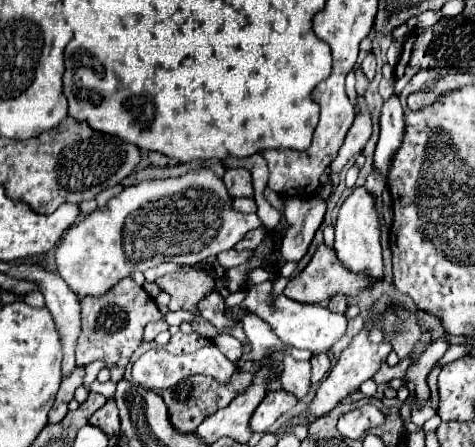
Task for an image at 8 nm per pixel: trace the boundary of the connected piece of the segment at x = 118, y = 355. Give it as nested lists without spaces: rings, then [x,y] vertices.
[[[131,278],[119,282],[107,296],[87,298],[81,300],[81,334],[77,340],[77,366],[87,366],[95,360],[103,360],[105,366],[111,370],[111,380],[119,382],[125,374],[127,362],[135,348],[141,344],[141,334],[145,324],[159,320],[166,321],[169,326],[180,326],[183,321],[192,324],[194,315],[185,310],[168,311],[161,314],[155,300],[145,292],[143,287],[137,286]]]

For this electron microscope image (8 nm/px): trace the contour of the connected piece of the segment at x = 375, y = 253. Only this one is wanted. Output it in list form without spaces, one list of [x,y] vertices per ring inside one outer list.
[[[353,188],[351,196],[343,202],[335,226],[335,252],[341,264],[353,272],[371,276],[377,282],[383,282],[383,264],[381,264],[381,244],[379,244],[379,218],[375,212],[375,198],[365,188]]]

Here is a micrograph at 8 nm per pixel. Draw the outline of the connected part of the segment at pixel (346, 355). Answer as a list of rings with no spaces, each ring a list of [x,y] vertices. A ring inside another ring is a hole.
[[[371,328],[361,330],[361,332],[351,340],[349,348],[341,354],[337,366],[331,370],[331,374],[329,374],[329,376],[321,382],[321,386],[317,388],[315,400],[307,406],[305,414],[313,416],[313,418],[321,418],[321,416],[325,416],[325,414],[331,412],[331,408],[335,408],[343,398],[347,398],[349,394],[353,394],[355,390],[359,390],[359,386],[379,370],[381,362],[385,362],[387,354],[393,350],[393,346],[391,346],[389,340],[383,342],[383,344],[371,344],[371,342],[367,340],[369,330],[371,330]]]

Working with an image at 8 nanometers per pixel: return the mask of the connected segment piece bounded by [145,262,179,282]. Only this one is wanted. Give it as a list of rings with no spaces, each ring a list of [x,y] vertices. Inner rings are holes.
[[[163,262],[163,264],[160,264],[159,266],[147,269],[147,272],[145,272],[145,278],[147,278],[147,282],[155,282],[155,278],[174,273],[178,271],[178,269],[178,264]]]

